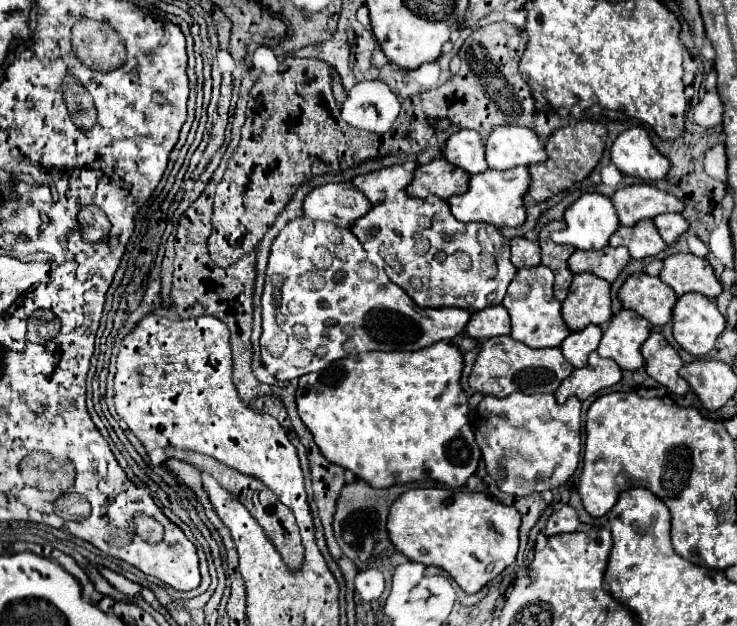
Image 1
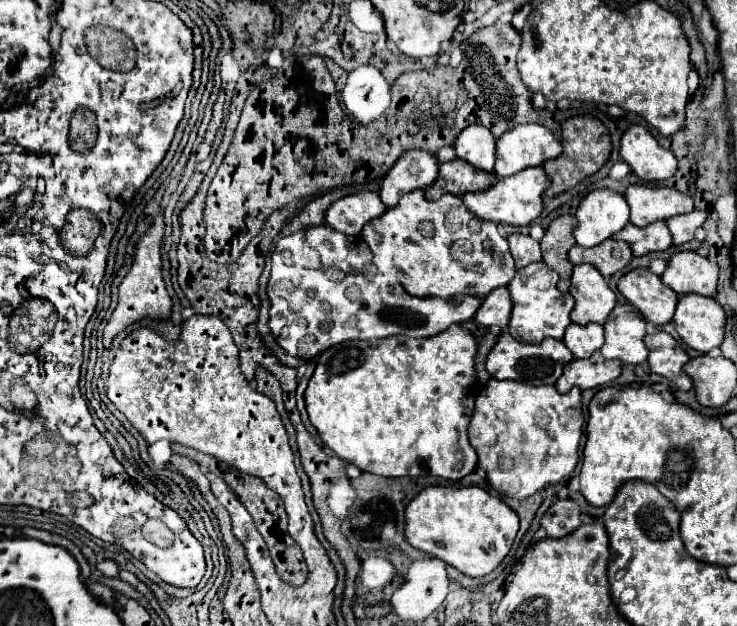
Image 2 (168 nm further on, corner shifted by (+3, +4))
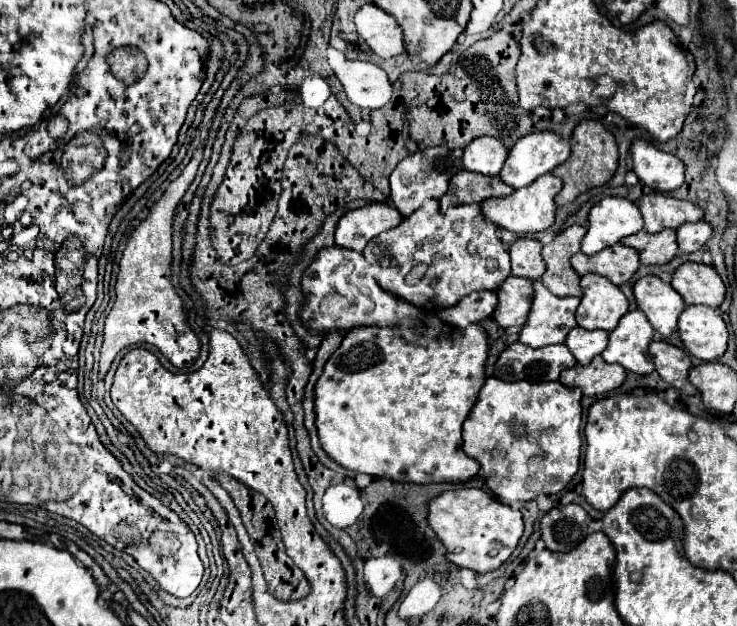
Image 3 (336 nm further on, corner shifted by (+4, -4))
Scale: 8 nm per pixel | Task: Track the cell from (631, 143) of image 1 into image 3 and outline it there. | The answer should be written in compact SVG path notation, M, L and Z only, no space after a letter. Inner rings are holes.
M642 138L632 142L630 152L634 156L634 172L652 190L672 192L684 184L684 162L674 154L662 152Z

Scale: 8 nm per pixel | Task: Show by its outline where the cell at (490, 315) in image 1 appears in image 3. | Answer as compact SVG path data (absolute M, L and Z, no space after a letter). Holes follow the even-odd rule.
M508 276L504 284L498 288L500 304L496 308L494 320L502 328L522 326L528 318L532 296L534 296L534 280L520 278L520 276Z

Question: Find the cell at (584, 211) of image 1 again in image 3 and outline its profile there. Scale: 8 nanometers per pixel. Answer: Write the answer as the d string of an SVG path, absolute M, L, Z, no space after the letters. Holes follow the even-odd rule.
M622 196L602 198L588 216L588 232L582 240L584 254L596 254L622 238L644 228L642 214L634 202Z

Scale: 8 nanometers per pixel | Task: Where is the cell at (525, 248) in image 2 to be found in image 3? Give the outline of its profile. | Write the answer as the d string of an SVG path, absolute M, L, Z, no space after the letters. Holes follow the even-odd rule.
M518 238L510 246L512 274L540 280L540 276L546 270L546 264L544 264L540 252L542 252L542 244L536 238Z

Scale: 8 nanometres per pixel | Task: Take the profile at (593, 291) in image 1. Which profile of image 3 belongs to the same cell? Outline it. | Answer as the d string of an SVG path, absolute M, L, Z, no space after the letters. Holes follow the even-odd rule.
M586 274L582 276L582 302L578 306L578 312L576 312L576 320L578 320L578 326L582 328L588 328L588 330L594 330L594 328L602 328L606 332L614 330L618 326L618 320L628 312L628 300L624 296L624 292L612 284L608 278L600 276L600 274Z

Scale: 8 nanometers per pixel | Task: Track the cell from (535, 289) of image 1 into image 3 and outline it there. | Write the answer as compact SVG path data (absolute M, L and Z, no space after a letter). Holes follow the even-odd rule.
M534 282L536 294L532 300L532 310L522 326L520 342L540 348L548 344L560 344L566 340L568 332L576 326L576 308L580 298L568 296L558 298L542 282Z

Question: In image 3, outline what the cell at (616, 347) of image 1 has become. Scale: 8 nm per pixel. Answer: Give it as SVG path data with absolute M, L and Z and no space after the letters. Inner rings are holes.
M640 310L626 312L618 326L610 332L610 342L602 356L606 362L618 362L630 372L652 374L654 362L648 356L652 336L654 330Z

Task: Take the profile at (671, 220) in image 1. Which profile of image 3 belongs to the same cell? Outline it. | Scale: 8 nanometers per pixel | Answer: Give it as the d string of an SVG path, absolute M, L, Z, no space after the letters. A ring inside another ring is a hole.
M688 222L688 224L682 224L680 230L676 230L676 234L678 234L680 252L688 254L704 248L704 244L712 236L712 228L708 222Z

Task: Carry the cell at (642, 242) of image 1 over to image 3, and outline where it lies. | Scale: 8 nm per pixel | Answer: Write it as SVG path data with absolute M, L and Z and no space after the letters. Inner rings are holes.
M664 228L658 234L650 234L646 230L640 230L638 234L626 236L622 244L632 246L640 252L642 264L668 264L678 254L678 242L676 232Z

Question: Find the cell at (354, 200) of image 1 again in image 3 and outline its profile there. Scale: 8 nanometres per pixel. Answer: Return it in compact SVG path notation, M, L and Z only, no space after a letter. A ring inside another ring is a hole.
M368 204L352 210L340 218L336 228L336 246L362 252L366 244L384 230L390 230L402 222L402 214L388 204Z

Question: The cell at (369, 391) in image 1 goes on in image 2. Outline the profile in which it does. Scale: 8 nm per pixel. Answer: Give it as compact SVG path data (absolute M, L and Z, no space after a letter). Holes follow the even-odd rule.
M459 324L425 340L389 336L377 340L349 340L349 344L329 348L329 352L317 358L315 372L305 390L309 420L327 448L363 472L385 478L429 474L445 480L461 480L477 466L477 454L467 436L477 396L477 380L473 376L475 352L477 346L471 332L463 330Z

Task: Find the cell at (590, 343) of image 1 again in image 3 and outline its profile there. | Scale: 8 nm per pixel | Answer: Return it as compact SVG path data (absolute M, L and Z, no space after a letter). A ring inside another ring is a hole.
M580 326L572 328L566 338L566 346L580 364L590 364L594 356L602 354L606 344L608 344L606 330L586 330Z

